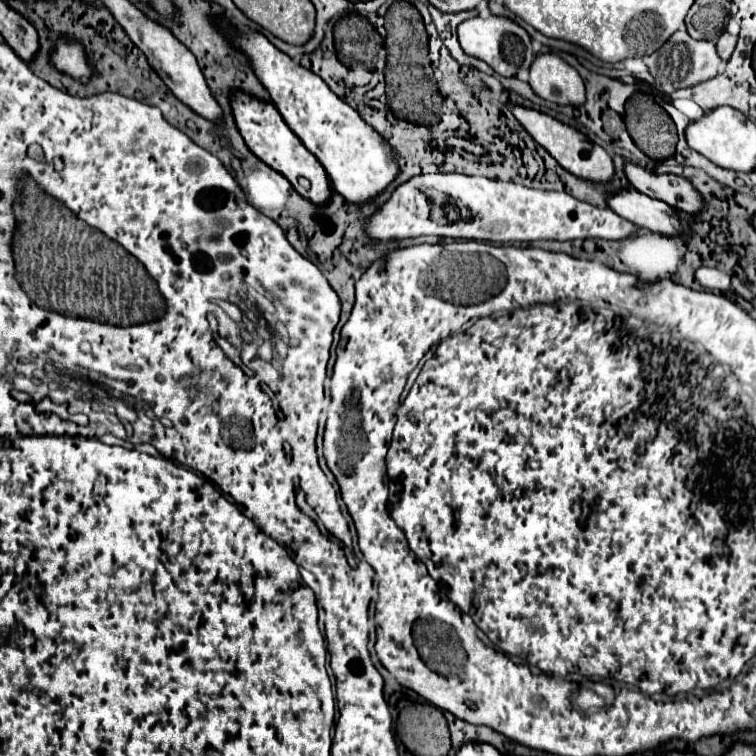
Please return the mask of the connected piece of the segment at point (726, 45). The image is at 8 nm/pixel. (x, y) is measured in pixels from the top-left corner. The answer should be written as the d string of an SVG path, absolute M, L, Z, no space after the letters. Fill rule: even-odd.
M728 31L722 33L722 37L720 37L718 43L716 43L718 55L722 57L722 61L728 61L728 59L730 59L730 55L732 55L732 51L734 51L734 47L736 47L736 41L738 41L736 35L732 35L732 33L728 33Z

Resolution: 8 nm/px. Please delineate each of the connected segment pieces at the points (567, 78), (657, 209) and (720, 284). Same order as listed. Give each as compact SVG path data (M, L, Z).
M542 53L534 57L528 83L534 93L546 101L558 105L584 103L584 81L580 73L556 53Z
M624 187L608 195L606 205L626 221L660 235L676 235L688 229L684 219L680 219L670 205L664 205L664 201L656 201L644 193L638 193L632 187Z
M700 267L696 271L696 281L708 289L708 291L716 291L716 293L726 293L730 289L730 277L724 271L718 269L710 269L710 267Z

